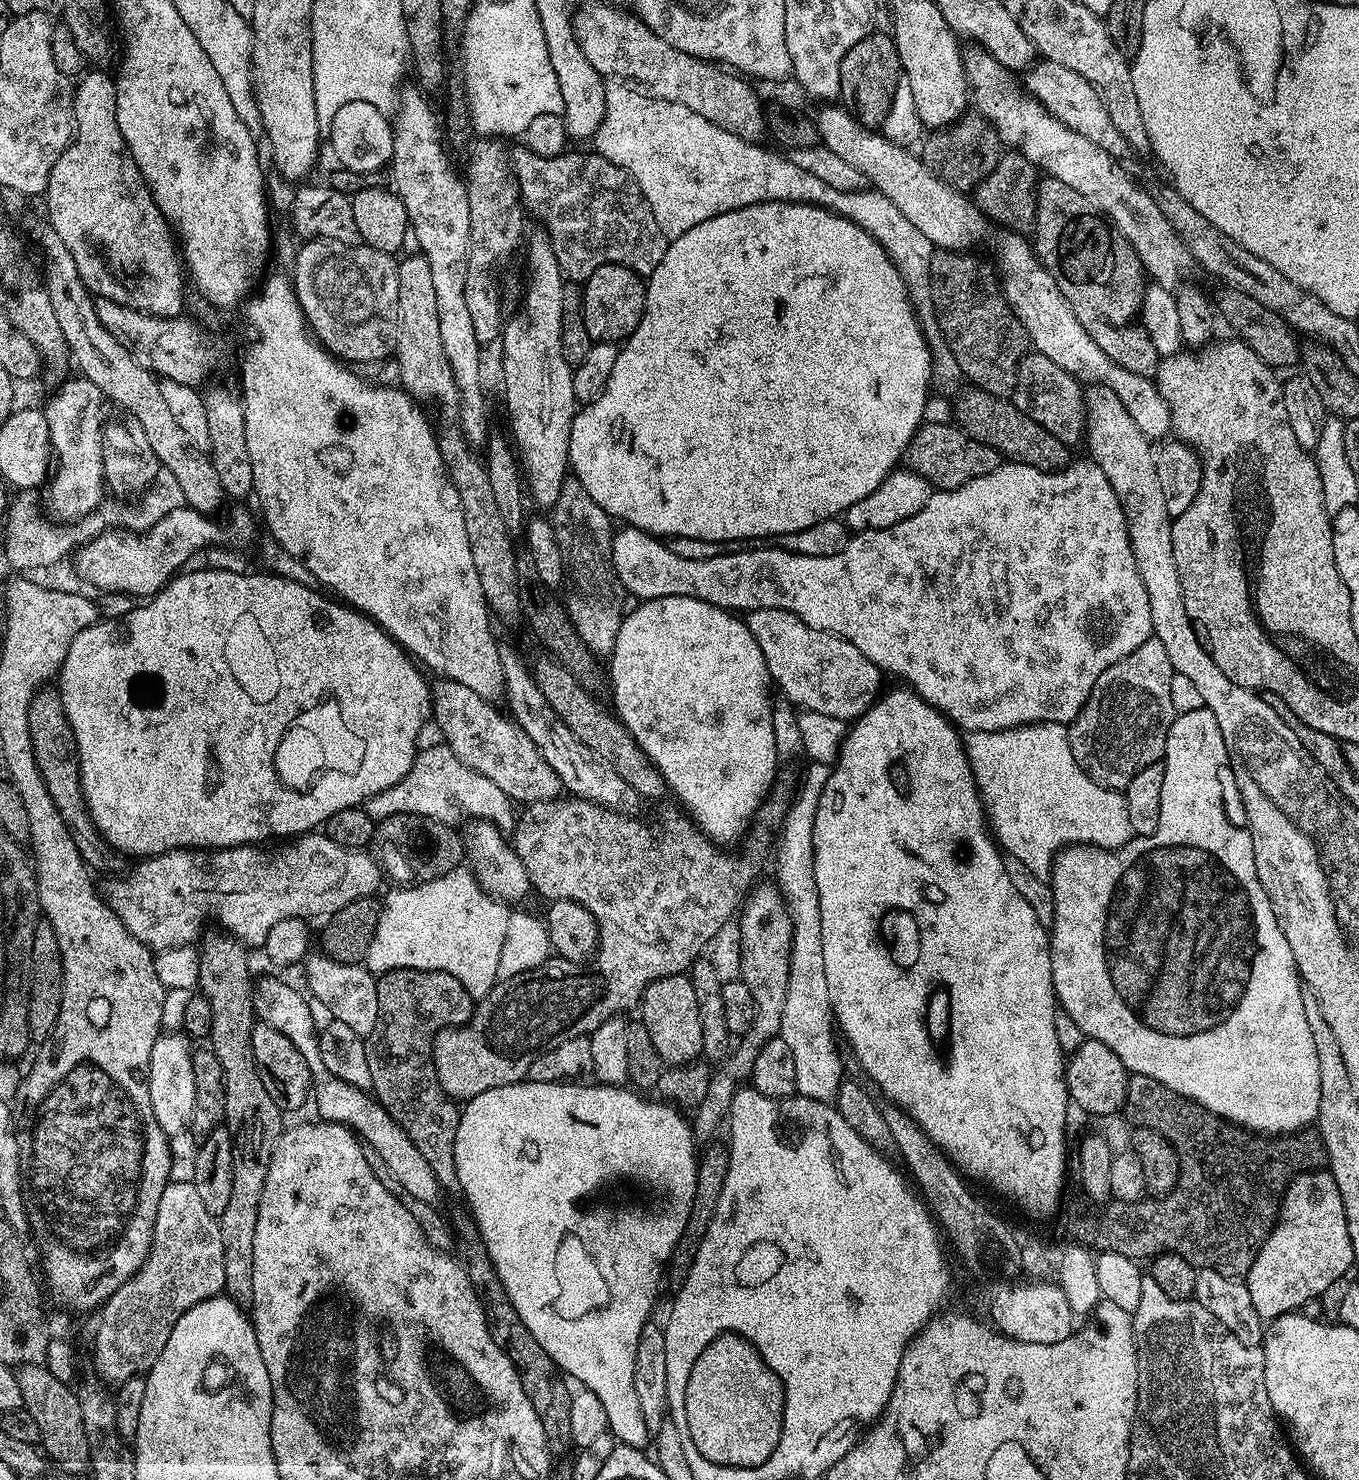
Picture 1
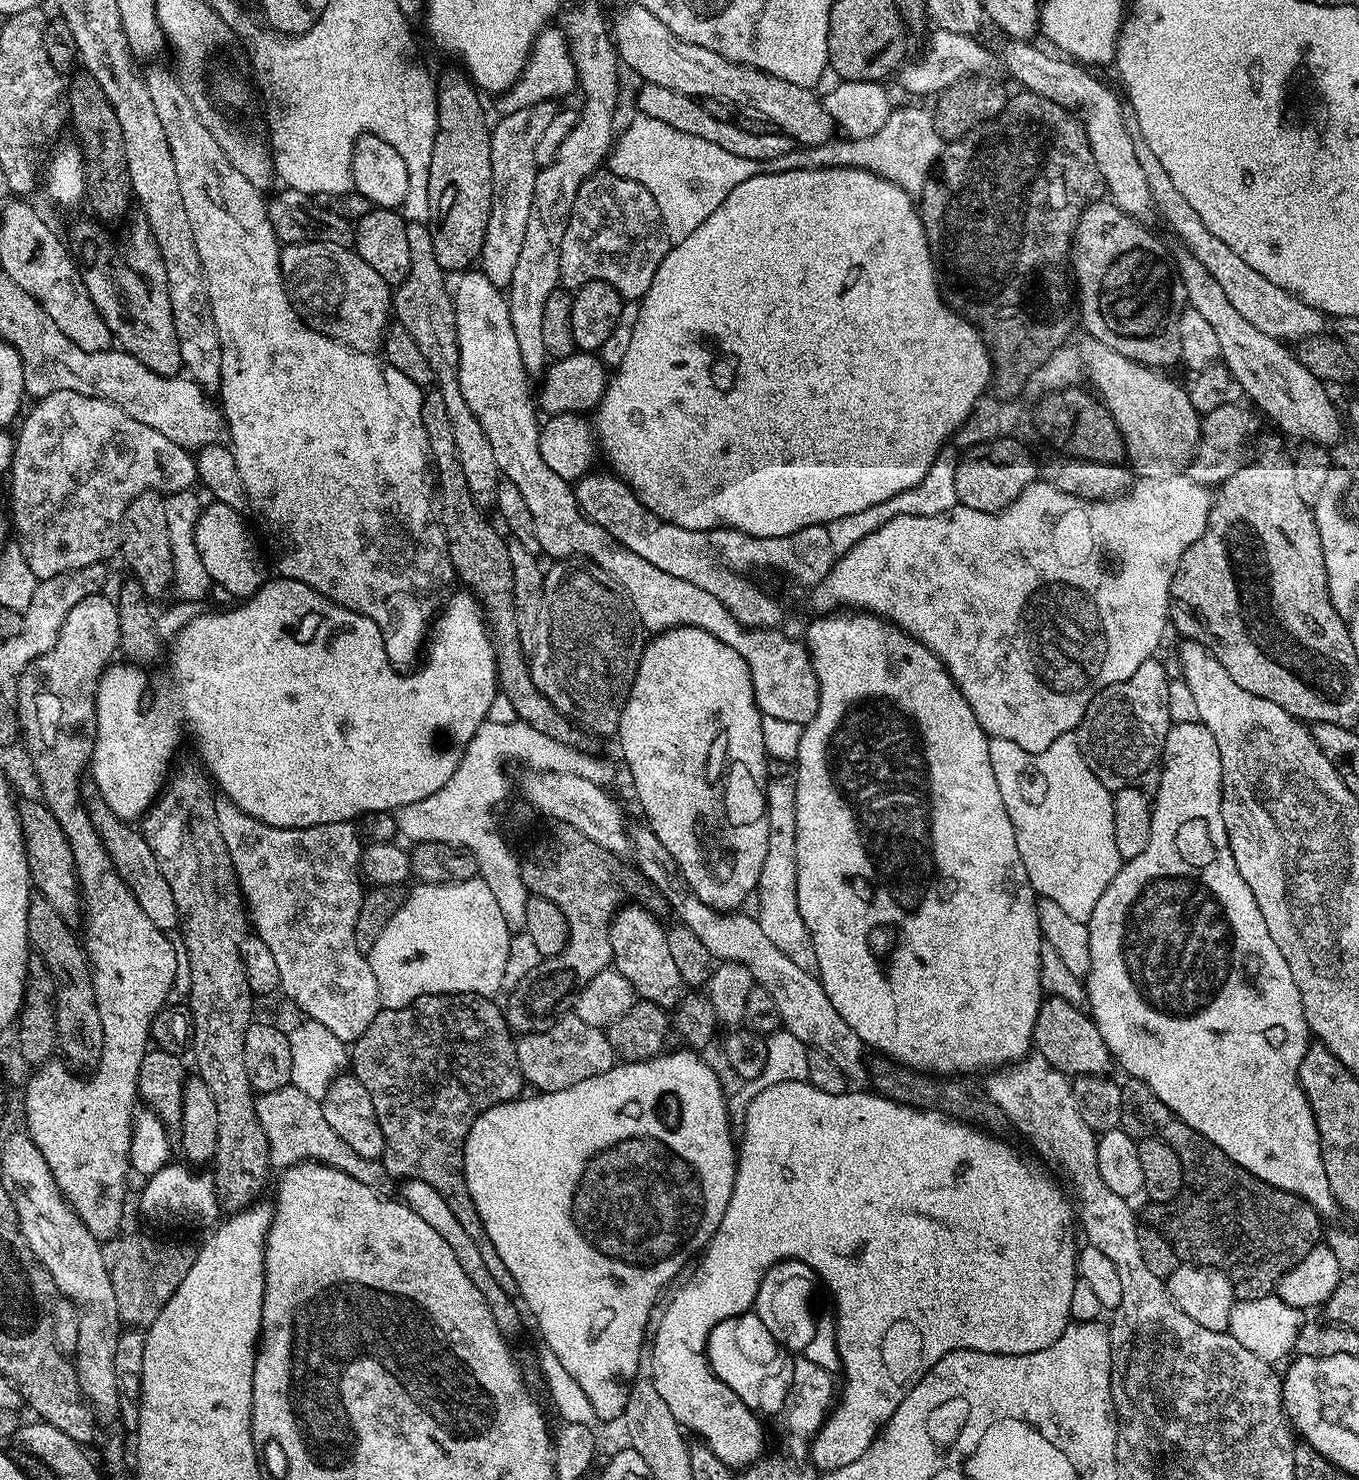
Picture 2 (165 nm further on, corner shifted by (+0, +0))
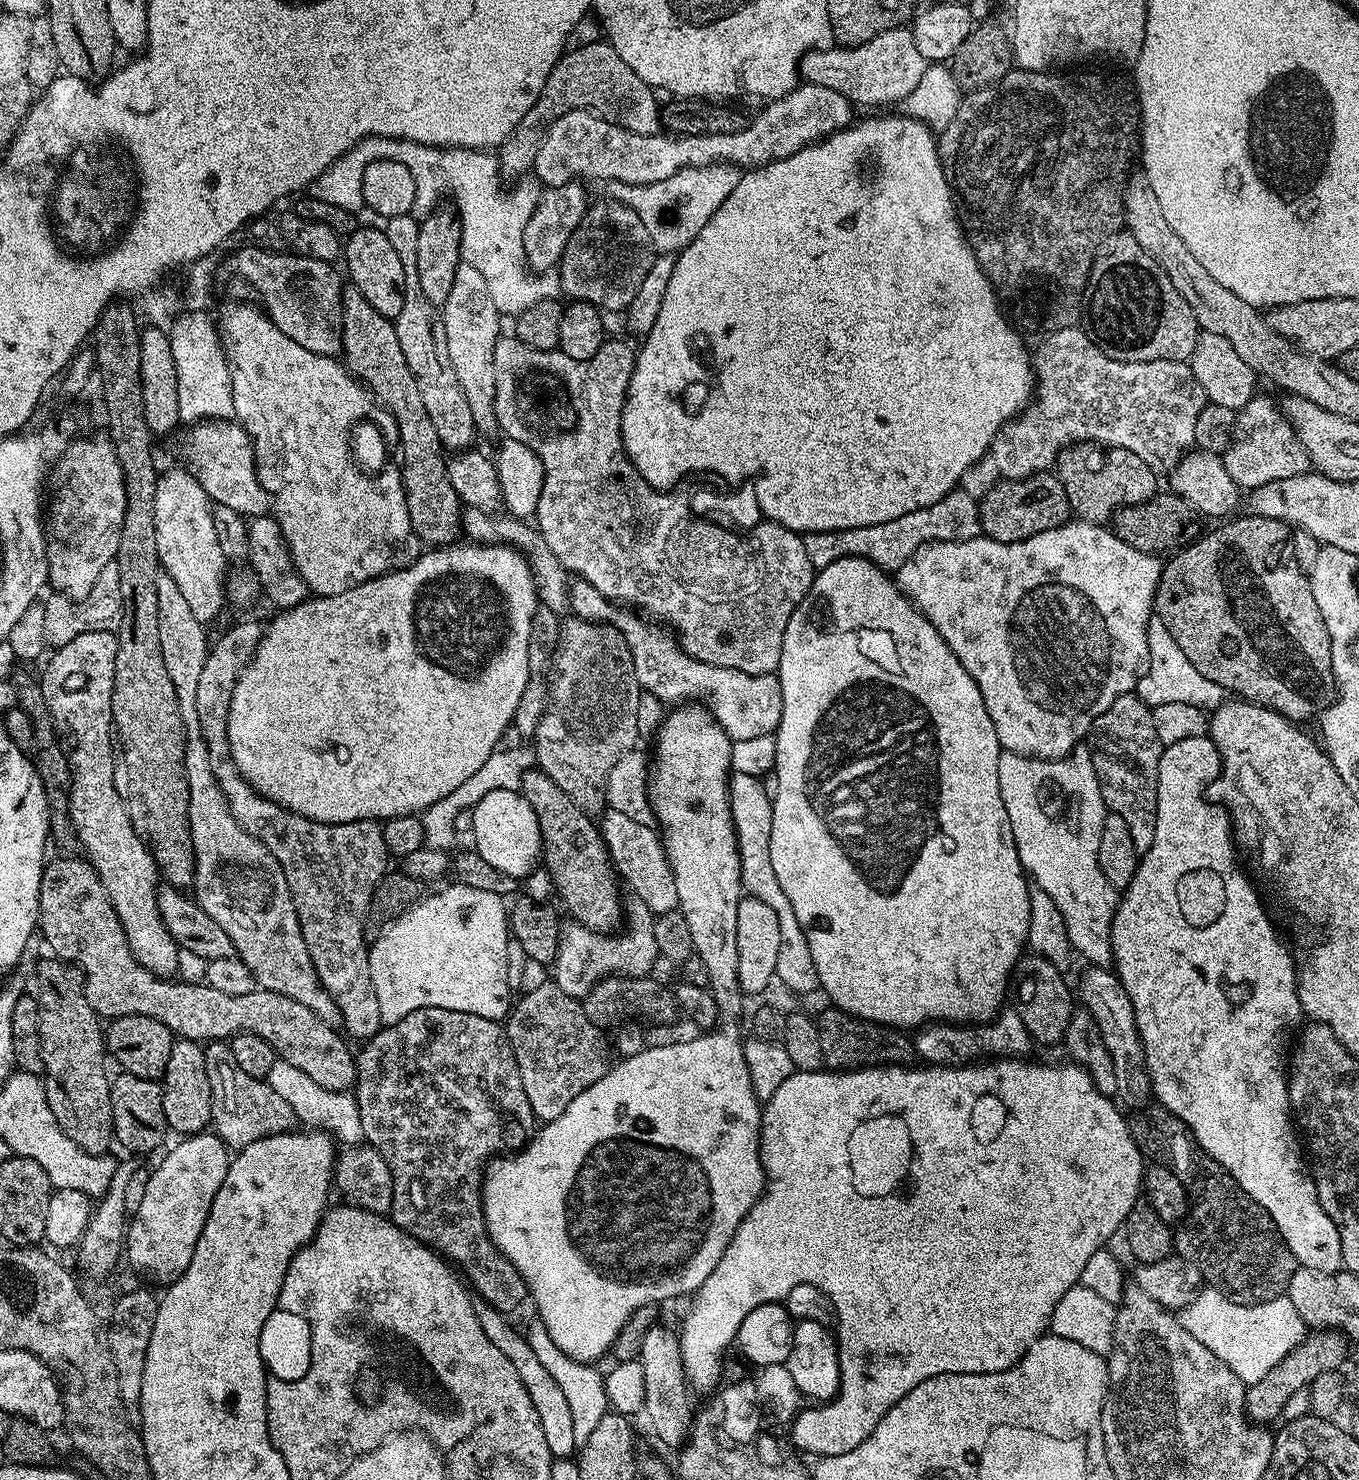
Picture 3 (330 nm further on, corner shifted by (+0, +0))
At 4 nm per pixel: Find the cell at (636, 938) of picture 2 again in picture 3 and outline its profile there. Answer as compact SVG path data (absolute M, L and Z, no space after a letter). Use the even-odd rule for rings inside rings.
M533 766L520 782L519 792L534 806L538 814L538 826L542 830L543 867L548 867L548 876L560 891L564 904L573 921L593 928L595 932L612 932L622 924L622 900L617 873L612 867L612 857L604 844L597 821L554 782L539 767Z

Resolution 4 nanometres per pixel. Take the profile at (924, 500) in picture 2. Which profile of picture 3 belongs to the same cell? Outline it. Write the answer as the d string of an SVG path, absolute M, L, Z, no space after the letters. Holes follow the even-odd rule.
M957 486L950 494L946 494L946 498L934 502L934 506L914 510L914 514L902 514L902 518L894 518L891 522L878 522L878 526L810 532L804 536L804 545L806 556L816 570L830 566L830 562L838 562L838 558L857 556L874 562L889 574L895 574L914 554L914 550L918 550L923 544L935 540L969 540L981 535L981 532L979 503Z

